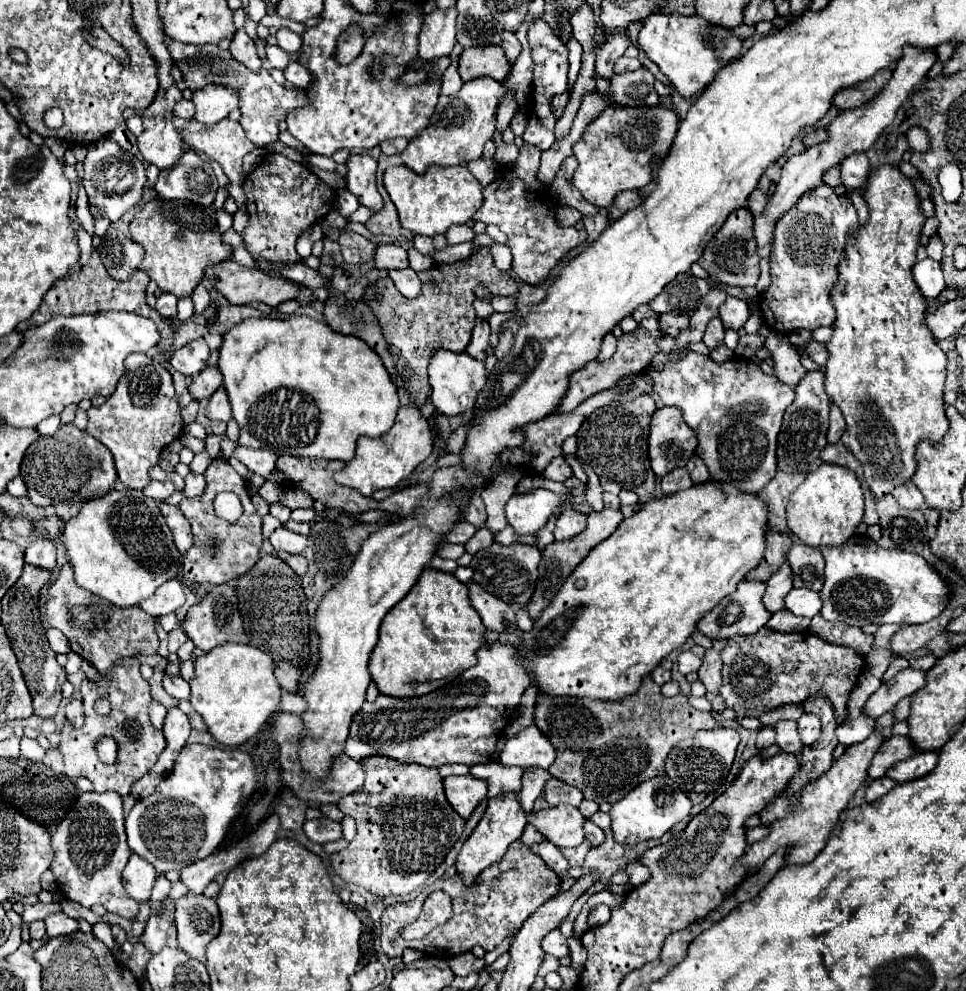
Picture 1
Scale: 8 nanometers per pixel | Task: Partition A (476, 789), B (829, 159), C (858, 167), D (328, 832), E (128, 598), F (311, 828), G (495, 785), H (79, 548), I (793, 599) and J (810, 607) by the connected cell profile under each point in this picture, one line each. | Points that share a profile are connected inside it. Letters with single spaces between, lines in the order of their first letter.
A
B
C
D F
E H
G
I J

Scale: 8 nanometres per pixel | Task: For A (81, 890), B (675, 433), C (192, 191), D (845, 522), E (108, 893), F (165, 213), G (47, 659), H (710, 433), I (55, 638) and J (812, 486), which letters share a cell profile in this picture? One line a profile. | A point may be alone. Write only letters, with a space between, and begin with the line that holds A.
A E
B
C
D J
F
G
H
I

